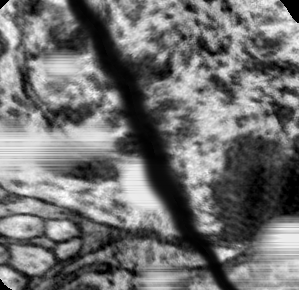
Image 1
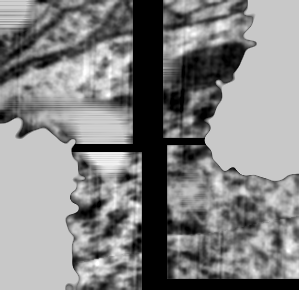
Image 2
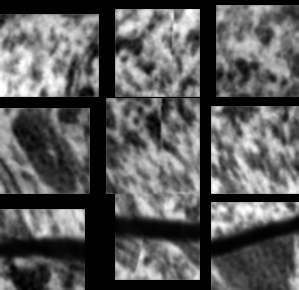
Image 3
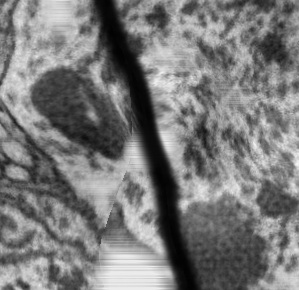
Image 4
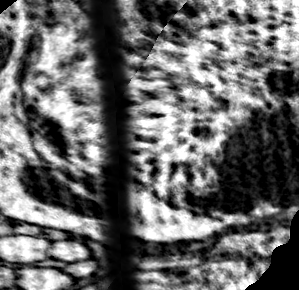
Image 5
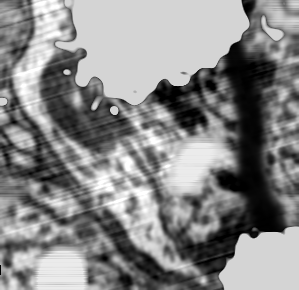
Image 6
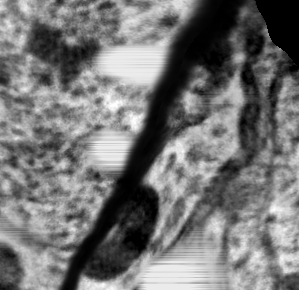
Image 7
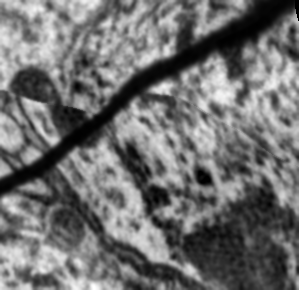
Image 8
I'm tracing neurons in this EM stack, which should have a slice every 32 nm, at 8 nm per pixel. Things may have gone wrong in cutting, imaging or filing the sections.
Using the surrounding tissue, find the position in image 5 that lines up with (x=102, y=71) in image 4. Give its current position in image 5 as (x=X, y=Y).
(x=53, y=152)

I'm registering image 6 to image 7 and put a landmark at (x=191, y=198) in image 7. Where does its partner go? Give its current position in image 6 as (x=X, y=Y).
(x=93, y=186)

